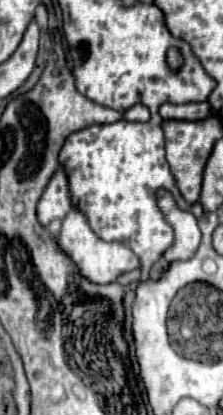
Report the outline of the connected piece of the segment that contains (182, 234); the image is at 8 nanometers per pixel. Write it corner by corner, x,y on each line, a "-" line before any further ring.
166,190
158,192
158,204
162,208
162,212
166,214
166,220
172,224
176,238
174,244
166,250
164,258
168,262
174,260
190,260
200,244
200,228
198,228
198,220
192,212
182,212
174,206
174,200
170,194
166,194

